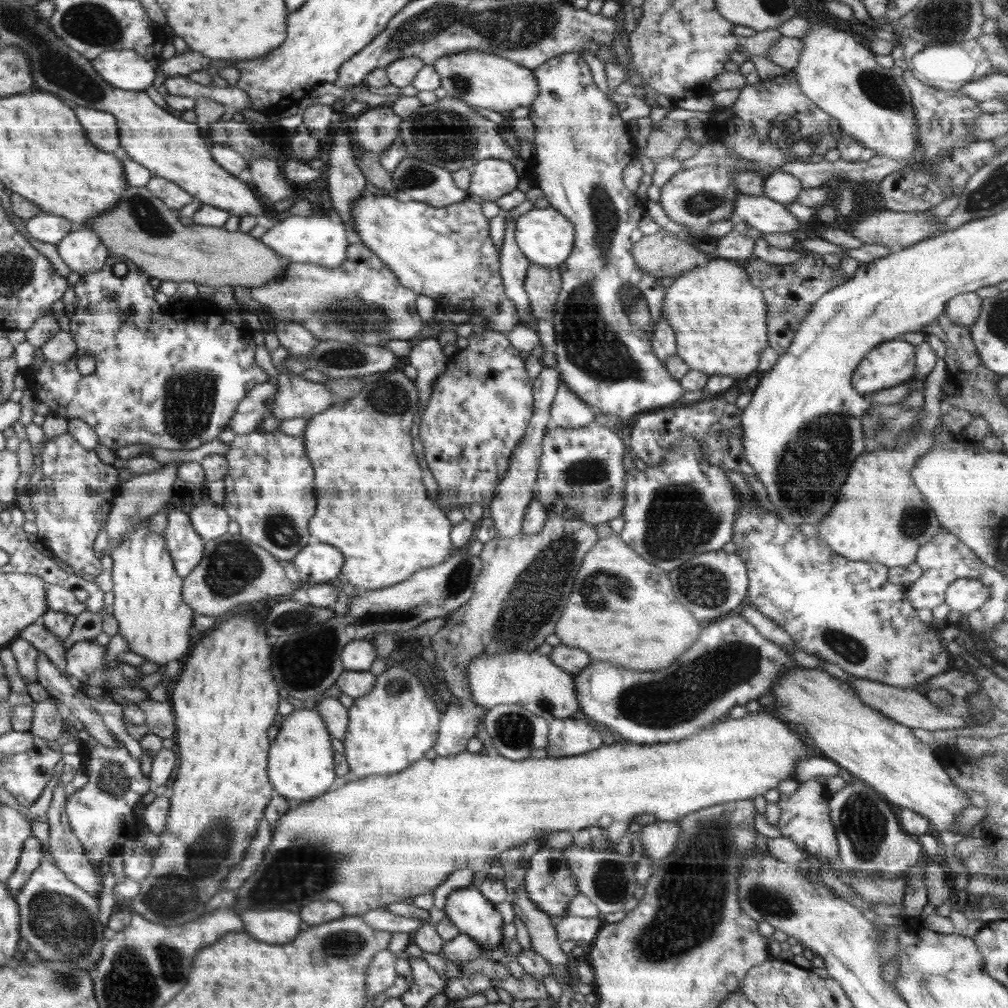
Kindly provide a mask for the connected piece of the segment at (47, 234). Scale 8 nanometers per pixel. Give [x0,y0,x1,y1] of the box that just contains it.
[25,212,74,244]

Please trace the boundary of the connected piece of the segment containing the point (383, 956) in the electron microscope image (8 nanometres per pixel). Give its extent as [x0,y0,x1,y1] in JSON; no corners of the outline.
[366,949,396,1000]

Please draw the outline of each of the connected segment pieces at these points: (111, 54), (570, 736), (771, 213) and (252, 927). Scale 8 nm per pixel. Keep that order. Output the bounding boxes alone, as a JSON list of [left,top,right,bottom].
[[91,50,154,91],[547,717,603,758],[732,193,799,233],[239,910,301,944]]

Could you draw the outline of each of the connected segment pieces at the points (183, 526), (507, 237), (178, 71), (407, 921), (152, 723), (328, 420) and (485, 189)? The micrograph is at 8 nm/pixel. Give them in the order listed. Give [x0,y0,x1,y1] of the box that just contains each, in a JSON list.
[[164,508,204,578],[499,210,533,324],[154,50,212,89],[360,908,425,932],[138,698,177,738],[301,365,452,589],[467,158,520,202]]

